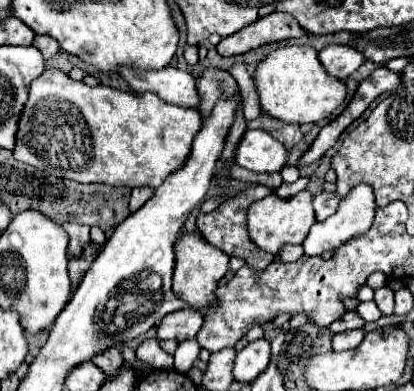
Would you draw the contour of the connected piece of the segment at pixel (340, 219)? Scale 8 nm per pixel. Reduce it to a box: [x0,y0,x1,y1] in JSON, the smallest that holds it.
[303,185,375,255]

